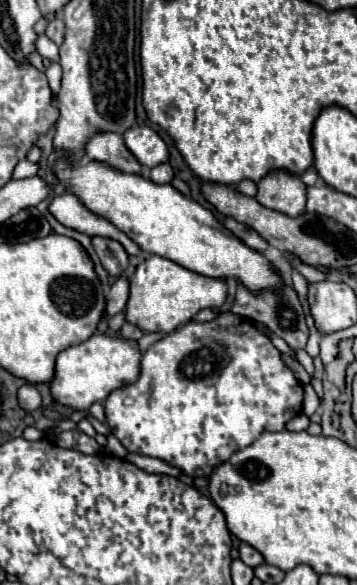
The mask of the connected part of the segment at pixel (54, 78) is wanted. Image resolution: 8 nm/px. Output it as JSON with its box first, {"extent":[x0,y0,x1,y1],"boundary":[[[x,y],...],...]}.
{"extent":[45,63,61,95],"boundary":[[[51,63],[51,67],[45,71],[45,75],[47,75],[47,79],[49,79],[49,87],[51,87],[53,95],[55,95],[55,93],[57,93],[57,89],[59,89],[59,85],[61,85],[61,65],[59,65],[59,63]]]}

